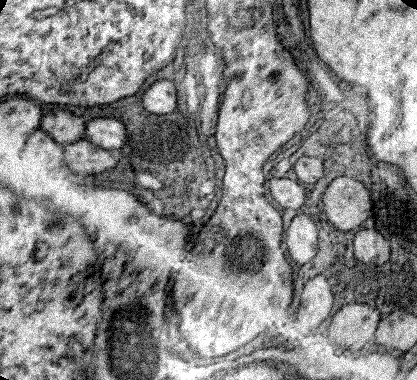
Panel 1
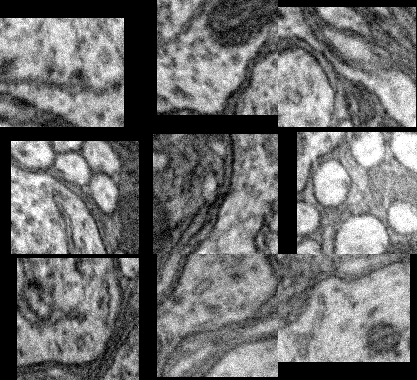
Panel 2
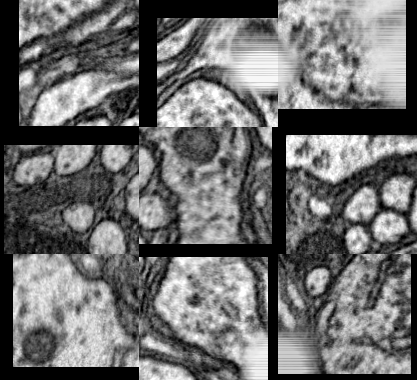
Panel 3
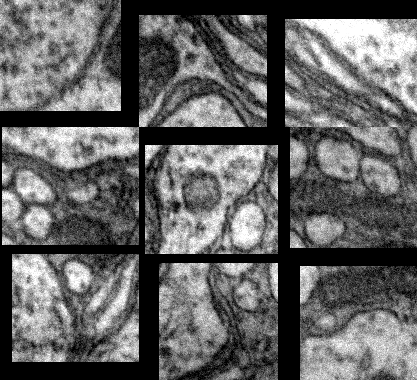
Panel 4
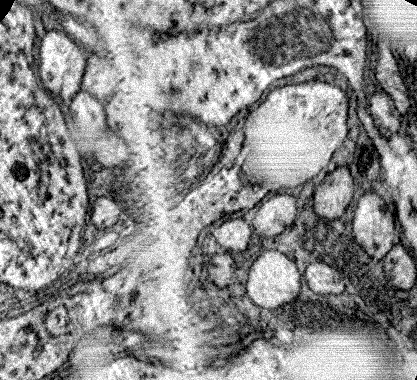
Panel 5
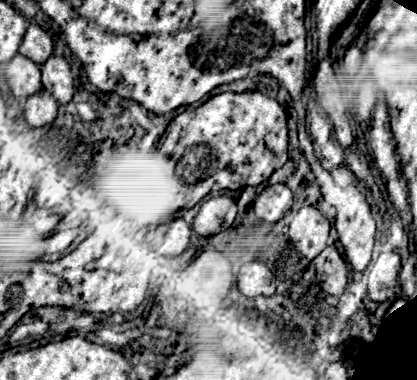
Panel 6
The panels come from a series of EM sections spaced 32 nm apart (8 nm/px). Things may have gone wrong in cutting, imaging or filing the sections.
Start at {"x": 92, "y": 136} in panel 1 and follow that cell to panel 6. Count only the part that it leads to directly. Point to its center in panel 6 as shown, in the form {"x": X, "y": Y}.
{"x": 41, "y": 109}

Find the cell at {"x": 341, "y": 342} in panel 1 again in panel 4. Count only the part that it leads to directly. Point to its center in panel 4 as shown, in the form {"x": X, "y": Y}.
{"x": 338, "y": 158}

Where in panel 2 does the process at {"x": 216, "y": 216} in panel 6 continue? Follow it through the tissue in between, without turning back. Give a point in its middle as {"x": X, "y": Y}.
{"x": 331, "y": 182}

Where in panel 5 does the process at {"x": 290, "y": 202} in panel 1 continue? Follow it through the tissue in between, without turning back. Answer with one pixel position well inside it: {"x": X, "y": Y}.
{"x": 235, "y": 236}

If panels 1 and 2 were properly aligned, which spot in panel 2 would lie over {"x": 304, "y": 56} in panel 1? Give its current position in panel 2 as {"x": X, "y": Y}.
{"x": 230, "y": 335}

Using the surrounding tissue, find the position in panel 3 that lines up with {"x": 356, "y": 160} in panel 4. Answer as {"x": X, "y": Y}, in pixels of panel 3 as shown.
{"x": 56, "y": 158}

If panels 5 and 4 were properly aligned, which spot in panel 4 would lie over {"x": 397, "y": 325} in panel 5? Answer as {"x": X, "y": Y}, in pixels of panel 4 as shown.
{"x": 412, "y": 233}

